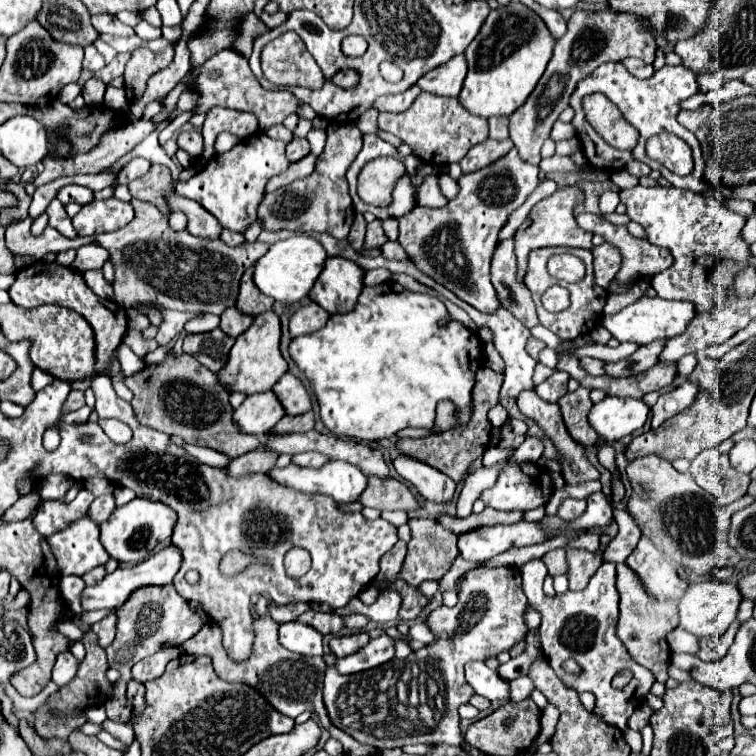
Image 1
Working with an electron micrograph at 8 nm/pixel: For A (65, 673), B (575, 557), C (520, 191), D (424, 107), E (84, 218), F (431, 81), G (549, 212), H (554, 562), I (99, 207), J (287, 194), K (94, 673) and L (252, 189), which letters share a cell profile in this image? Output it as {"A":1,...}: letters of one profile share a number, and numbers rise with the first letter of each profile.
{"A":1,"B":2,"C":3,"D":4,"E":5,"F":6,"G":7,"H":8,"I":5,"J":9,"K":10,"L":11}

